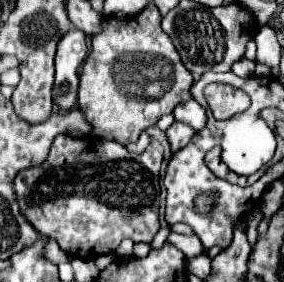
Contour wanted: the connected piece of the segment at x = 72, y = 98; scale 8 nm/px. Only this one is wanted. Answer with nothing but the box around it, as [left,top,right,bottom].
[53,29,87,111]

